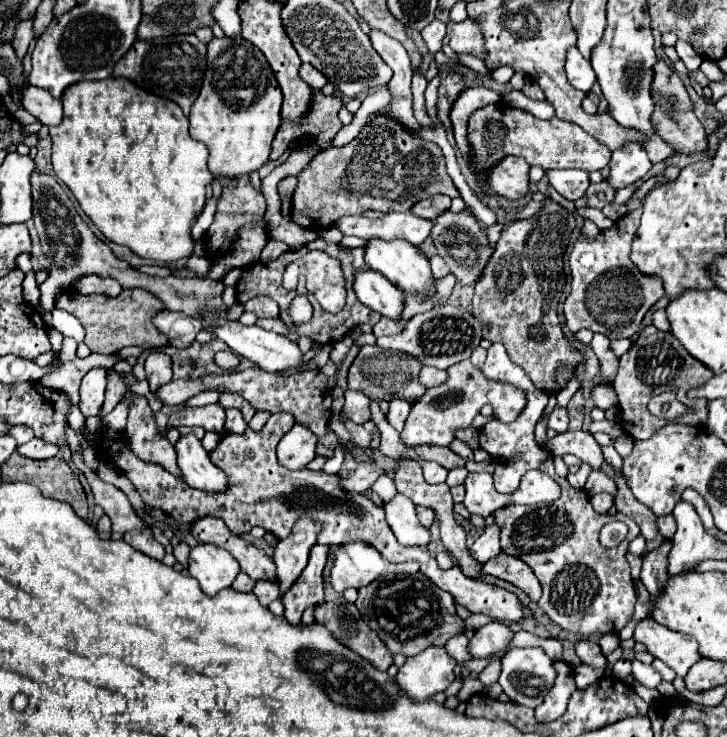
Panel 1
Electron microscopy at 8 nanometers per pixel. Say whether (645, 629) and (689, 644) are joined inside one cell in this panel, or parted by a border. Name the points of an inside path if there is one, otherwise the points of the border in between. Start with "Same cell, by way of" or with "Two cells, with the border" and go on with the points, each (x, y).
Same cell, by way of (667, 643)

